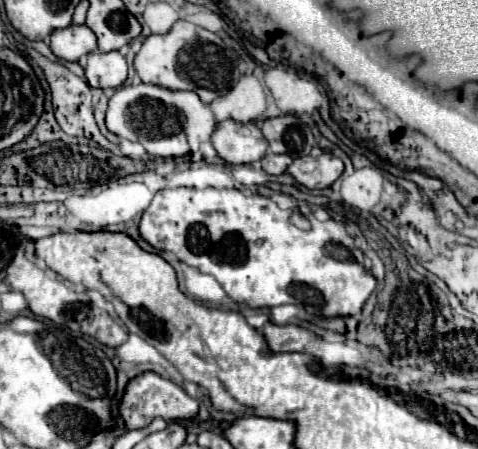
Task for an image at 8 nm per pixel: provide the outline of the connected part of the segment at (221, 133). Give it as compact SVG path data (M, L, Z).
M253 122L251 132L231 132L229 124L219 126L211 134L211 144L229 164L251 164L261 160L267 152L267 140Z

